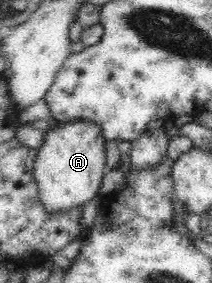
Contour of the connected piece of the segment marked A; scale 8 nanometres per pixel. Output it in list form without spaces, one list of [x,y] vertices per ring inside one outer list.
[[[72,121],[58,124],[43,136],[42,146],[38,148],[35,158],[33,175],[37,182],[40,203],[46,212],[65,213],[72,209],[82,209],[84,204],[99,196],[103,176],[108,170],[106,167],[105,138],[94,123],[88,121]]]

